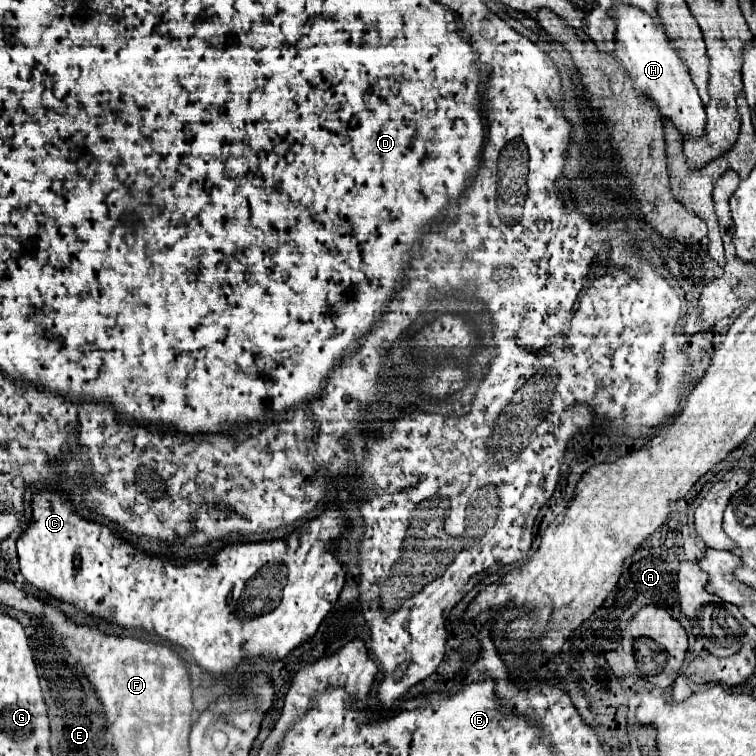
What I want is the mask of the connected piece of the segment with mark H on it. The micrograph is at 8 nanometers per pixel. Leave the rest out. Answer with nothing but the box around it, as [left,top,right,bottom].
[610,1,706,135]

